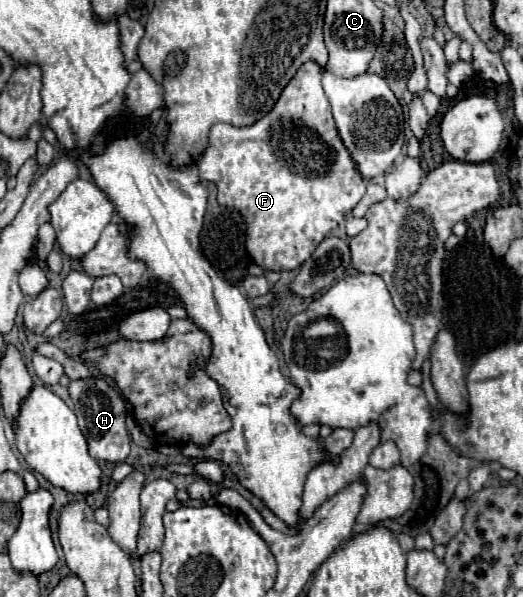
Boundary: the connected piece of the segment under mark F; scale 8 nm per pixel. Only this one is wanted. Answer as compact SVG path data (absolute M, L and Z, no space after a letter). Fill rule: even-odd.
M305 62L297 74L291 78L291 82L283 88L279 100L275 102L275 106L271 108L271 112L267 112L267 116L263 116L261 120L257 120L251 126L231 126L231 124L215 124L209 132L209 144L205 148L205 152L201 154L201 158L197 160L197 168L199 168L199 176L201 180L211 180L217 184L217 200L221 206L231 206L237 208L241 212L241 216L247 222L247 252L251 254L253 262L265 270L293 270L299 264L303 264L311 252L319 246L319 242L333 230L339 226L339 222L345 220L345 216L355 208L355 204L361 200L361 196L365 194L365 186L367 182L363 180L363 176L359 174L355 160L351 158L351 152L343 146L343 140L339 138L339 132L335 130L335 120L331 114L331 106L327 102L327 96L323 92L321 86L321 76L323 76L323 68L317 62Z

